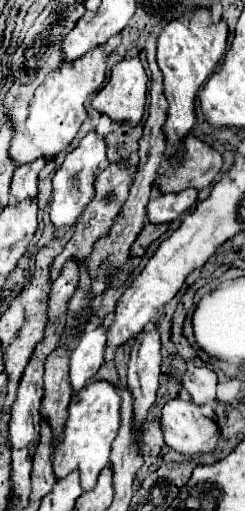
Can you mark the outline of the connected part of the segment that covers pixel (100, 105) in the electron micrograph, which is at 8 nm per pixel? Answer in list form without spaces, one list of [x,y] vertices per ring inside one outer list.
[[[138,57],[124,59],[112,67],[106,85],[92,99],[92,107],[112,121],[136,125],[142,119],[146,103],[148,77]]]

